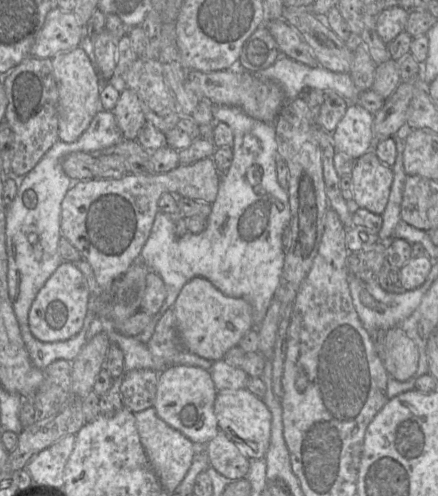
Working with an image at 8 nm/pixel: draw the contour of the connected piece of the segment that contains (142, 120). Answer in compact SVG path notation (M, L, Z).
M129 88L123 89L112 112L123 140L136 140L139 130L147 122L136 93Z

